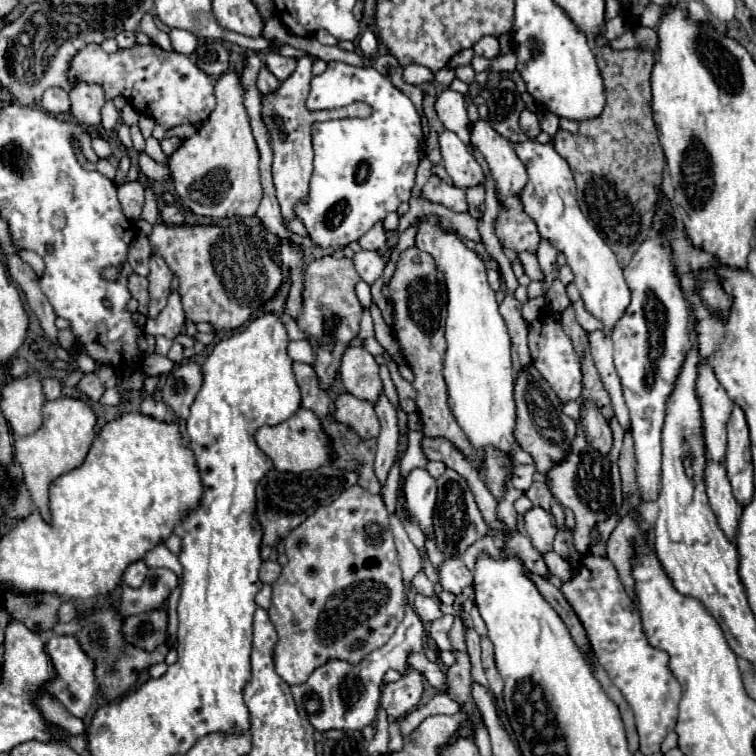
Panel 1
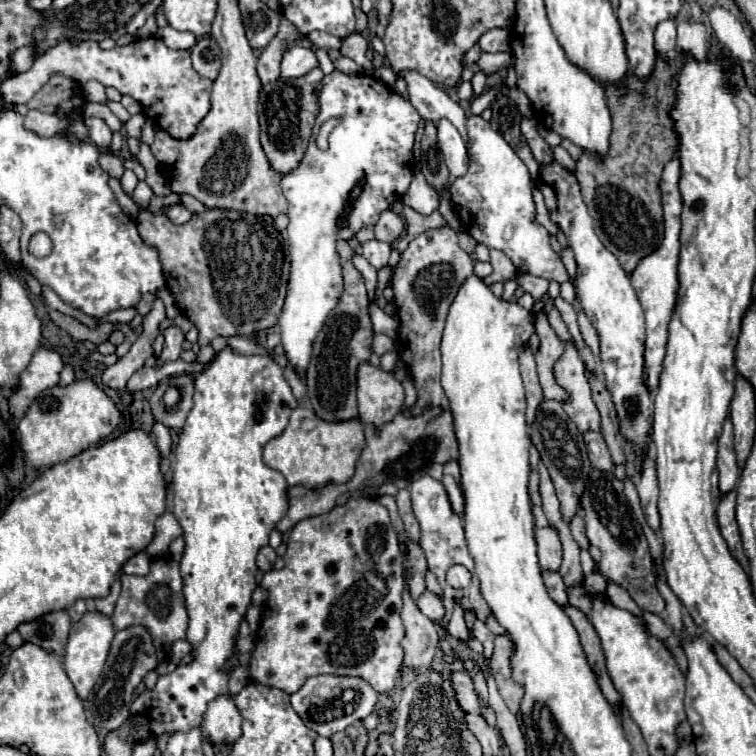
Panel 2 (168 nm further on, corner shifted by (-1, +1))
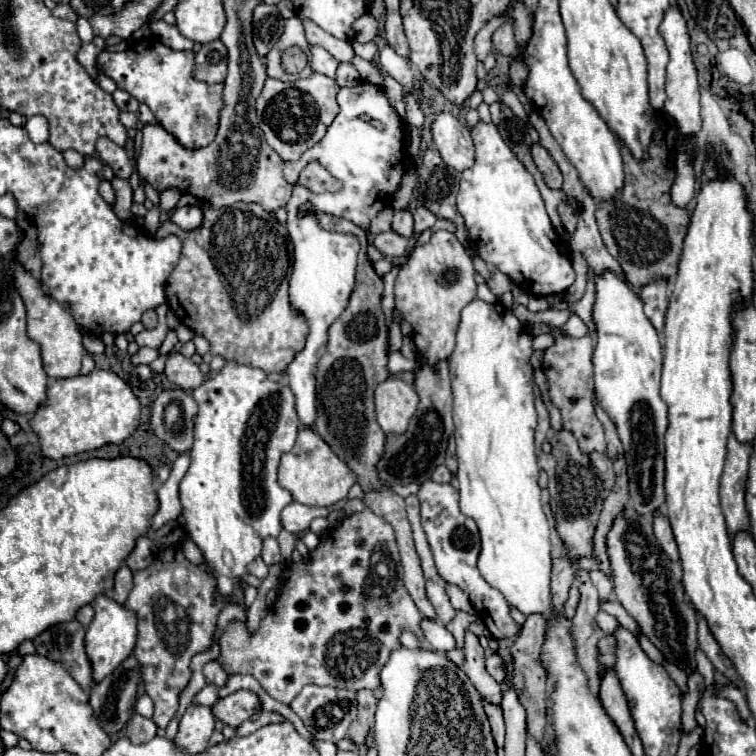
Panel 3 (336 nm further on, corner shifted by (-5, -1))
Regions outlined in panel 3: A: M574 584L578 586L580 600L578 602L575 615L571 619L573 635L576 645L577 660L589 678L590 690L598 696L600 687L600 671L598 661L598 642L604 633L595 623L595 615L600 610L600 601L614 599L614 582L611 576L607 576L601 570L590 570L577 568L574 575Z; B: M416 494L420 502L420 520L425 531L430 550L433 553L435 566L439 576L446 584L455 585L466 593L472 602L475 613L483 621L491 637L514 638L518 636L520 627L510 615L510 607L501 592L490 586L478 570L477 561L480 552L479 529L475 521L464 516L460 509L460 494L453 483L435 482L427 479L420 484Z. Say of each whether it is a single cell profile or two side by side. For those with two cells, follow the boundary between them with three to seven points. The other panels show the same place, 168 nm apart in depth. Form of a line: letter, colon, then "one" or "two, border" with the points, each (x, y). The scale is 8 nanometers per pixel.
A: two, border (590, 572), (590, 581), (596, 589), (600, 600)
B: one

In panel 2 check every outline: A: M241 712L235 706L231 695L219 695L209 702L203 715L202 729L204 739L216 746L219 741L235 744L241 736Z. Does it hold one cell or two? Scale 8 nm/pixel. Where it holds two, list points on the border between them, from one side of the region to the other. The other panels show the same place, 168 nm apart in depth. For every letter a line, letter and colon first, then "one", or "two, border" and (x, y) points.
A: one

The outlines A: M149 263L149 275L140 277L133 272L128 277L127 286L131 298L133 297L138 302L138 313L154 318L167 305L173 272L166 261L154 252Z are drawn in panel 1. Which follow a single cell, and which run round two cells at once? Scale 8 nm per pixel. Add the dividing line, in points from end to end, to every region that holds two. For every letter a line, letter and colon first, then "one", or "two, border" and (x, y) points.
A: two, border (147, 277), (148, 296), (147, 315)

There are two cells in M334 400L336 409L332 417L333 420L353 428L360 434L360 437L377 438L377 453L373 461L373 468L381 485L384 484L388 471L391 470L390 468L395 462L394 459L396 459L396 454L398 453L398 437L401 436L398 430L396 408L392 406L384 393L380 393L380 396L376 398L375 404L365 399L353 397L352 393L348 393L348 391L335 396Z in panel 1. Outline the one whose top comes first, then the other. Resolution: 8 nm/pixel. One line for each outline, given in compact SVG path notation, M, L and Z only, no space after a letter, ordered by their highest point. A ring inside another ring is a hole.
M344 391L334 397L336 409L333 420L353 428L360 437L377 438L381 428L375 413L375 404L365 399L353 397L352 393Z
M380 393L380 396L376 398L375 413L379 419L381 431L377 437L377 453L373 468L382 485L395 462L394 459L398 453L398 437L401 435L398 430L396 408L392 406L384 393Z

